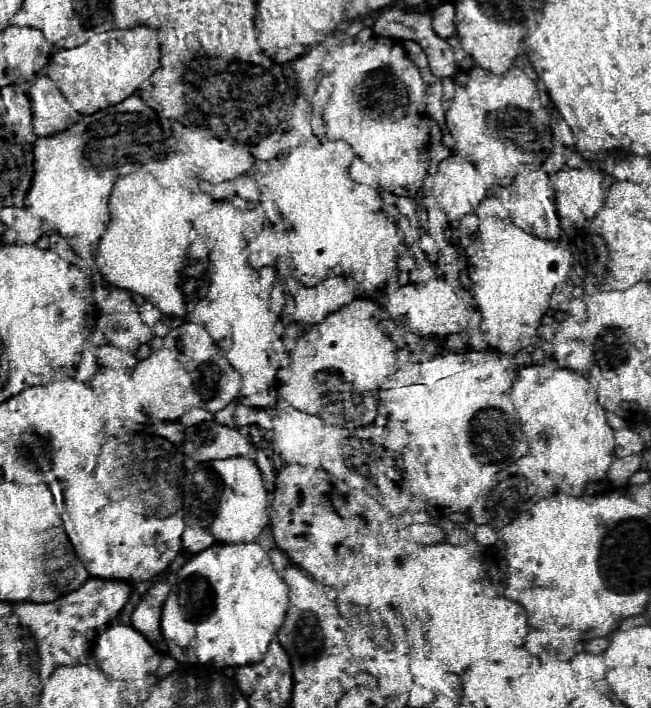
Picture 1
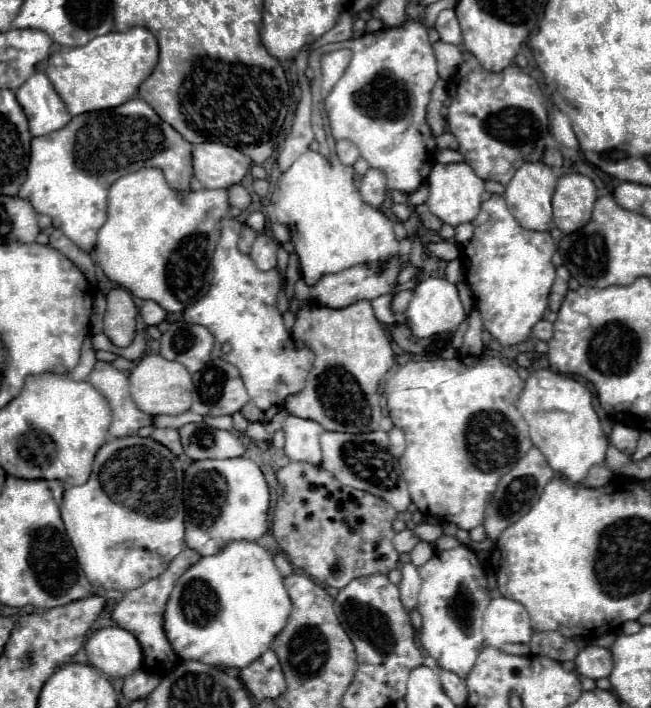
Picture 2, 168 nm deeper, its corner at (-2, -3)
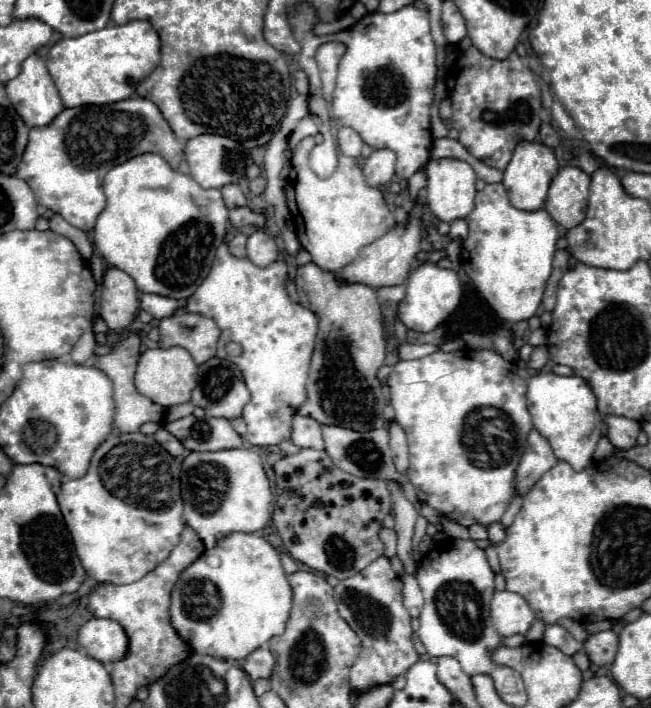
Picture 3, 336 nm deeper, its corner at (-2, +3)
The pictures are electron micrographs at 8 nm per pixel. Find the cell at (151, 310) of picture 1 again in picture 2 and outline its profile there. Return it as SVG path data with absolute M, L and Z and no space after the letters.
M145 301L141 307L141 317L143 317L145 325L159 325L165 319L165 315L167 315L167 311L153 301Z

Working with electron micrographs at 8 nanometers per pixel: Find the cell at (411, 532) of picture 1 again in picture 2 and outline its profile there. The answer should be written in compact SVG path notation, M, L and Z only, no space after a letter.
M405 529L405 531L397 533L395 539L393 539L393 545L395 545L395 549L397 549L399 553L411 553L411 549L413 549L417 543L421 543L421 539L419 539L411 529Z

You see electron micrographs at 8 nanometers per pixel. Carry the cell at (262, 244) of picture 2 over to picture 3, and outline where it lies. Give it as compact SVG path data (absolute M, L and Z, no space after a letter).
M265 231L251 233L247 239L247 257L257 267L267 267L277 261L277 245L273 237L269 237Z

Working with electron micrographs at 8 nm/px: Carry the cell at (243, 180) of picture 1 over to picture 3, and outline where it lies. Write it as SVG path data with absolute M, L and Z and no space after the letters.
M225 185L225 189L221 189L221 195L223 195L223 201L225 201L225 205L229 209L247 205L247 199L245 199L245 195L243 195L239 185Z

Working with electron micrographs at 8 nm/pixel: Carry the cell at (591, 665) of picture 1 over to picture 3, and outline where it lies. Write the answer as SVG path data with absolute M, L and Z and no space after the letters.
M601 631L585 641L585 651L593 665L611 665L617 653L617 643L619 637L615 635L615 631Z

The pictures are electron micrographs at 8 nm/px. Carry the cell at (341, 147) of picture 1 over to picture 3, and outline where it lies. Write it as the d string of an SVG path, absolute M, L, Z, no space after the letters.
M341 127L337 133L337 141L339 141L339 149L343 155L349 157L359 157L361 155L361 147L363 147L363 139L359 137L359 133L351 127Z

